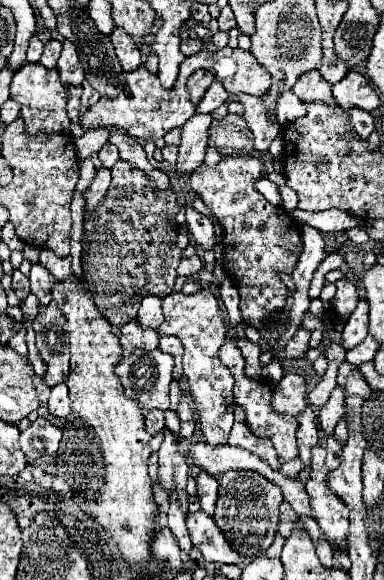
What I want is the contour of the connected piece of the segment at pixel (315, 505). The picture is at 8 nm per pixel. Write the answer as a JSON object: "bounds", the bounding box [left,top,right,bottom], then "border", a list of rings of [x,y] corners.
{"bounds":[306,446,348,550],"border":[[[314,446],[310,460],[310,476],[306,480],[306,492],[310,496],[310,506],[314,510],[314,518],[320,524],[326,540],[332,548],[346,550],[346,534],[348,534],[348,508],[344,502],[332,494],[326,486],[326,470],[322,468],[326,460],[326,450],[322,446]]]}

